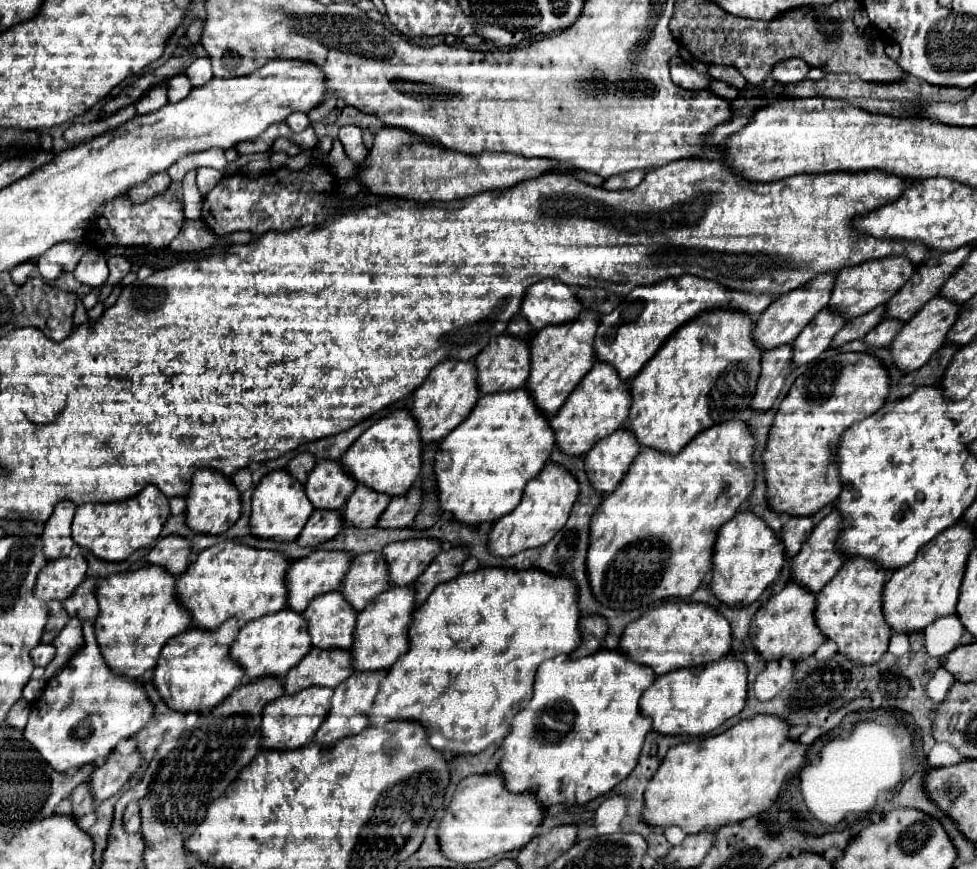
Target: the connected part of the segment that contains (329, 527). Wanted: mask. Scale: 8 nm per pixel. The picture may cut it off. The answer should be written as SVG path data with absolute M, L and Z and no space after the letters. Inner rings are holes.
M313 511L307 525L299 533L297 543L301 547L317 547L319 543L333 539L341 529L343 529L343 525L341 525L339 513L331 513L331 511L329 513L317 513L317 511Z

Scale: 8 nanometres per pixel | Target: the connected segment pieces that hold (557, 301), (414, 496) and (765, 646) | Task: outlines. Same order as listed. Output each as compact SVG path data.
M553 278L531 285L521 307L521 313L537 331L547 325L571 323L581 311L583 305L575 291Z
M411 489L405 497L393 497L383 515L379 517L379 529L401 529L409 527L421 507L421 489Z
M791 581L781 593L773 595L767 605L755 613L751 619L751 641L763 661L769 663L777 659L789 659L797 663L815 653L825 637L821 637L821 631L813 621L813 601L815 593L801 593L801 589L797 589L797 585Z

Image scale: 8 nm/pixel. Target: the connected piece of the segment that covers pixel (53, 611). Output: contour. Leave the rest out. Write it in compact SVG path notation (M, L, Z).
M49 601L47 603L47 611L49 611L49 619L45 625L45 633L41 637L43 643L51 643L55 639L55 635L65 627L65 623L69 621L69 615L61 609L59 601Z

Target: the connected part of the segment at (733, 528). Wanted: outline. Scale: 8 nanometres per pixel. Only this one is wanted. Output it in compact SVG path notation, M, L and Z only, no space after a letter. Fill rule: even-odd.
M739 511L731 521L727 521L713 545L713 595L729 607L745 607L759 599L759 595L775 581L785 563L783 547L777 535L765 525L763 519L751 511Z

